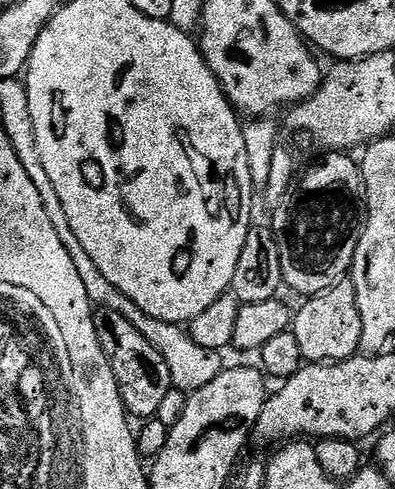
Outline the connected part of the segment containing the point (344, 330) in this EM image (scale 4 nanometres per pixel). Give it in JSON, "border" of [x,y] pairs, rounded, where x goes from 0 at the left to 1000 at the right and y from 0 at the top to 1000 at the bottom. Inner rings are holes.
{"border":[[[886,569],[858,571],[820,599],[777,607],[765,622],[759,632],[747,632],[734,677],[752,691],[772,738],[853,740],[911,720],[916,642],[906,642],[906,601],[896,601],[896,577]]]}

